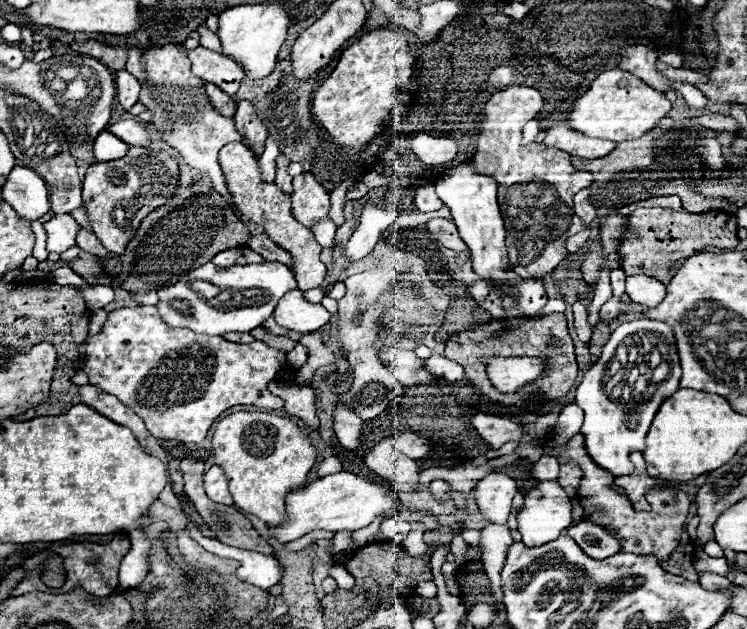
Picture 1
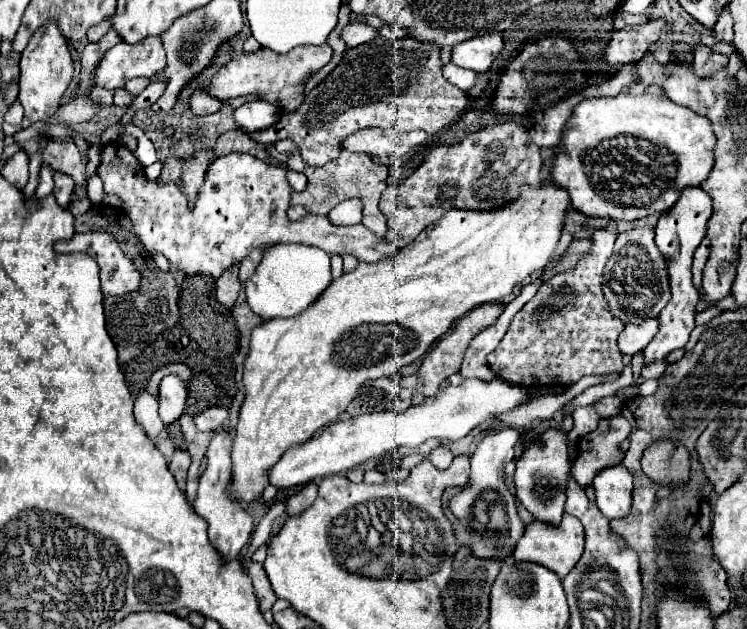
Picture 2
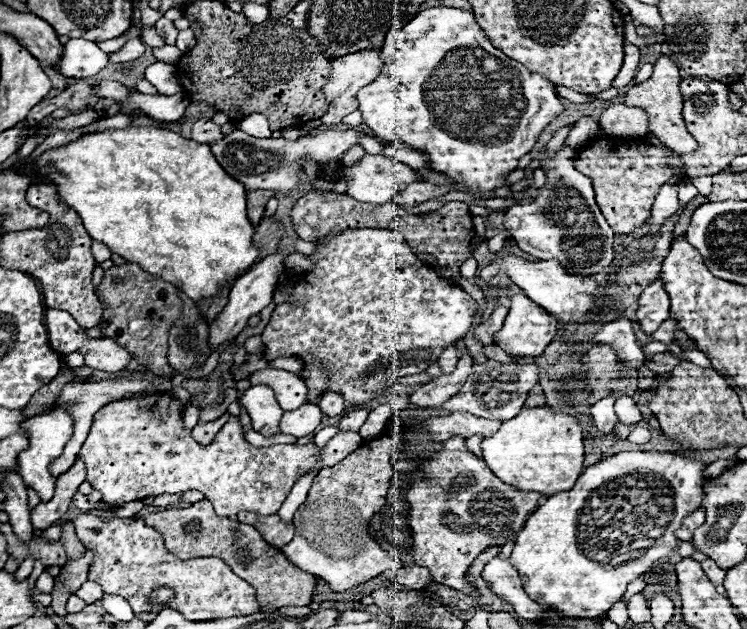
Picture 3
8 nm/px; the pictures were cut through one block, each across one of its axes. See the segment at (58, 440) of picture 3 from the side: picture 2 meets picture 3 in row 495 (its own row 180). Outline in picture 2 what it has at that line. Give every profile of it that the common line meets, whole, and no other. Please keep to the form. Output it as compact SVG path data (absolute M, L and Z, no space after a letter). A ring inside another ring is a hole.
M42 166L40 168L40 176L38 176L38 188L36 188L36 198L42 200L44 196L48 196L54 188L54 180L52 180L54 170L50 166Z

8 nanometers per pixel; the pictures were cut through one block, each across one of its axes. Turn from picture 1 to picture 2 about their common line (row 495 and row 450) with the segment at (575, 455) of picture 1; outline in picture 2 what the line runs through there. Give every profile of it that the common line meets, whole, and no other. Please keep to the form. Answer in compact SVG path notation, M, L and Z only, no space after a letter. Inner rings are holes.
M614 416L600 420L596 430L580 438L578 458L572 466L572 476L580 486L590 486L598 470L622 462L624 452L620 444L628 436L628 430L628 420L624 416ZM658 440L644 451L641 459L642 471L654 482L660 484L684 484L688 482L688 472L690 472L690 458L688 450L682 444L672 444L671 440Z

